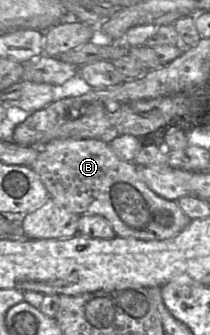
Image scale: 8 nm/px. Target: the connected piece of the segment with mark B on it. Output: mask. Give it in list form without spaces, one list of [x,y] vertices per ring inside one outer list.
[[[56,139],[38,147],[38,156],[31,165],[44,183],[49,197],[79,216],[100,215],[106,218],[118,237],[145,241],[166,240],[179,234],[191,221],[177,201],[165,199],[152,191],[140,178],[134,162],[121,160],[111,147],[95,139]]]

